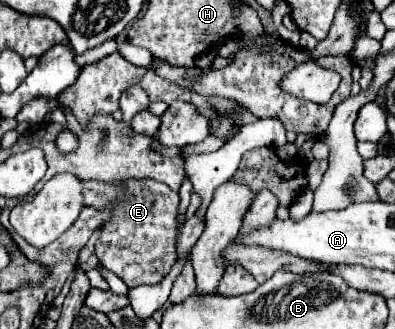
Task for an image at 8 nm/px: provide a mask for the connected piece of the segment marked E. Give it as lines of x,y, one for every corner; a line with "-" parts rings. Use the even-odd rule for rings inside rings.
87,181
85,185
89,205
109,205
117,201
113,217
103,225
95,245
99,263
123,279
127,287
161,283
177,259
175,235
179,195
159,181
127,181
121,185

